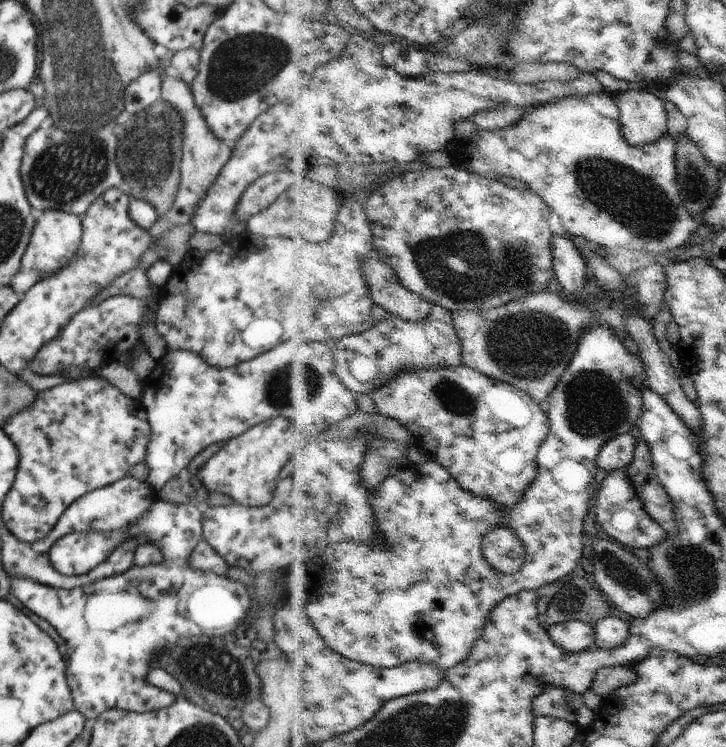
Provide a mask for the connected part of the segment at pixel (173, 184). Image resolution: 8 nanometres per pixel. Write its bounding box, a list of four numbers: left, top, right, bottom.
[116,99,183,217]

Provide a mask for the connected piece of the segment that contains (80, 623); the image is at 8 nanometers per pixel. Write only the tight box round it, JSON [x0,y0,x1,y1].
[10,496,253,723]

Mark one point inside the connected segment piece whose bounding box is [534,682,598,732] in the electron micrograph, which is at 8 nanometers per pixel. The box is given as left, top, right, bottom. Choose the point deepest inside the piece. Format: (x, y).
(562, 703)

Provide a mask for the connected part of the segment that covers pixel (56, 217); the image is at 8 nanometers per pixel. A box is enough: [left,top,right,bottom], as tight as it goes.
[9,209,83,296]

